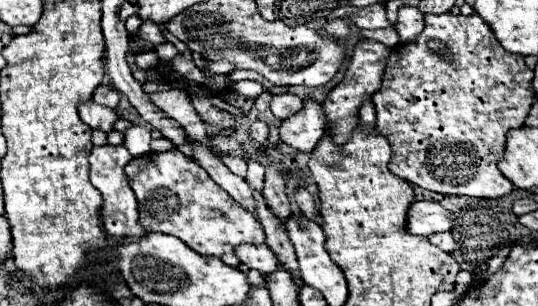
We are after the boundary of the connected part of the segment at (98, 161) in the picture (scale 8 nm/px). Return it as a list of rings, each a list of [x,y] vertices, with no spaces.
[[[103,145],[103,147],[93,147],[91,155],[89,155],[89,163],[91,163],[91,183],[101,191],[103,195],[103,227],[105,233],[111,235],[113,239],[121,241],[121,239],[141,239],[145,235],[145,229],[139,225],[139,211],[137,211],[137,199],[133,195],[133,189],[127,183],[125,171],[123,167],[131,161],[131,153],[119,145]]]

